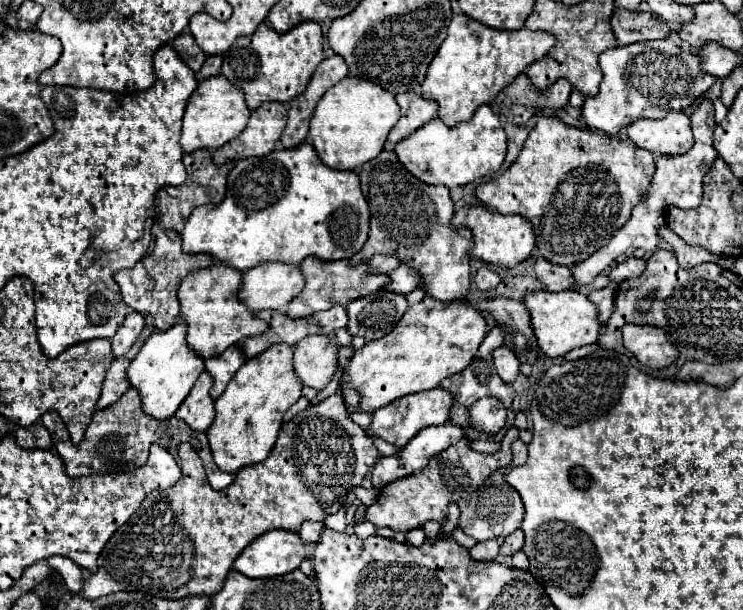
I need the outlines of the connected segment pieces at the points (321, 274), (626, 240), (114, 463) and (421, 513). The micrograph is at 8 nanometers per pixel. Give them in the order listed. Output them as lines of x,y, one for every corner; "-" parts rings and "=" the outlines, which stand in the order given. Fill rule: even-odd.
307,256
301,262
301,272
305,276
305,288
285,308
285,312
291,314
293,318
299,318
299,316
303,318
303,316
315,314
319,310
329,310
333,304
345,306
349,300
371,294
389,282
387,274
373,274
369,270
369,262
361,262
351,268
351,264
347,260
321,260
317,256
=
701,100
701,104
693,110
691,114
691,128
695,136
695,144
691,146
689,152
681,156
659,156
657,158
657,170
653,174
649,192
645,194
645,202
637,204
629,222
617,230
617,234
611,238
607,246
591,254
585,262
577,262
571,268
573,276
573,286
579,288
583,284
591,284
601,272
611,268
617,260
619,254
625,254
627,248
643,248
647,254
653,254
657,250
657,228
665,222
665,214
669,206
679,206
679,208
697,208
703,198
703,176
709,172
713,160
717,158
715,146
713,146
713,130
715,130
715,118
713,118
713,102
711,100
=
129,388
115,404
111,404
105,410
97,410
93,414
93,420
89,428
85,430
85,440
89,442
89,464
95,474
111,474
111,472
121,472
121,470
133,470
147,460
149,446
155,442
163,448
169,446
179,446
181,442
191,442
193,448
197,448
197,454
203,460
203,466
207,470
207,480
215,490
223,490
233,482
233,474
227,474
217,468
217,464
211,458
209,442
205,432
193,432
185,422
181,422
177,416
167,418
165,422
157,422
155,418
149,418
141,410
141,398
137,390
=
509,428
503,442
501,442
501,450
493,452
493,454
475,452
469,446
467,438
459,440
457,444
449,446
441,454
435,454
429,460
429,464
425,466
425,470
417,470
417,474
399,478
395,482
391,482
389,486
383,486
379,490
377,502
373,506
369,506
369,510
367,510
367,520
377,524
379,528
391,526
393,530
411,530
411,528
423,526
431,518
443,522
443,518
447,516
449,502
457,502
461,498
467,498
473,490
477,490
489,478
491,472
509,466
511,442
517,436
519,436
519,432
515,428

